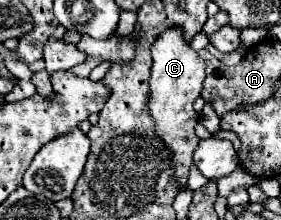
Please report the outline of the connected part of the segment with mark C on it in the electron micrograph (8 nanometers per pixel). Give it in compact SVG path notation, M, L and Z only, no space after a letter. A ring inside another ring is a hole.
M178 28L164 32L160 40L152 44L152 58L154 58L154 66L150 74L150 96L146 102L146 110L154 118L154 134L166 144L172 156L174 174L170 180L178 186L178 190L184 190L190 176L190 166L194 164L192 156L200 142L200 138L194 132L198 124L198 112L194 110L194 102L200 98L202 92L204 62L182 40L182 32L178 32Z

